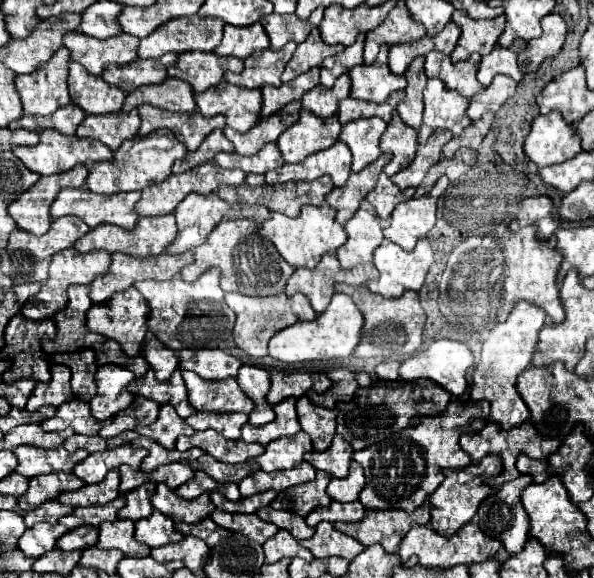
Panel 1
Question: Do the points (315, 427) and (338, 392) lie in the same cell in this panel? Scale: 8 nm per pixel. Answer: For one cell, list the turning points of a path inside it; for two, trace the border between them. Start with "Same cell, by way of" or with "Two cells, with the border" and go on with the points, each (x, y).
Two cells, with the border (306, 395), (311, 399), (311, 402), (314, 402), (319, 406), (324, 406), (325, 408), (330, 409), (336, 407)

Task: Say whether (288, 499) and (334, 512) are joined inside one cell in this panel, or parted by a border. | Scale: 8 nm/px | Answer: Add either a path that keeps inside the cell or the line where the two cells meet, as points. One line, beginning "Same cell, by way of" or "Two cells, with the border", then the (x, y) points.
Two cells, with the border (305, 519), (313, 510), (316, 510), (320, 507), (327, 507), (329, 506), (329, 504), (331, 504), (332, 501)

